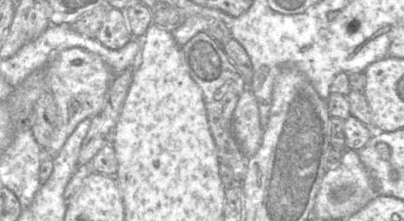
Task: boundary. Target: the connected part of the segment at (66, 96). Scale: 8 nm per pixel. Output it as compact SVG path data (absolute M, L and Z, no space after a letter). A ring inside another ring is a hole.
M78 47L61 51L45 66L46 88L57 105L58 125L50 144L43 149L43 155L54 157L82 120L101 112L105 94L114 78L115 75L98 55Z

